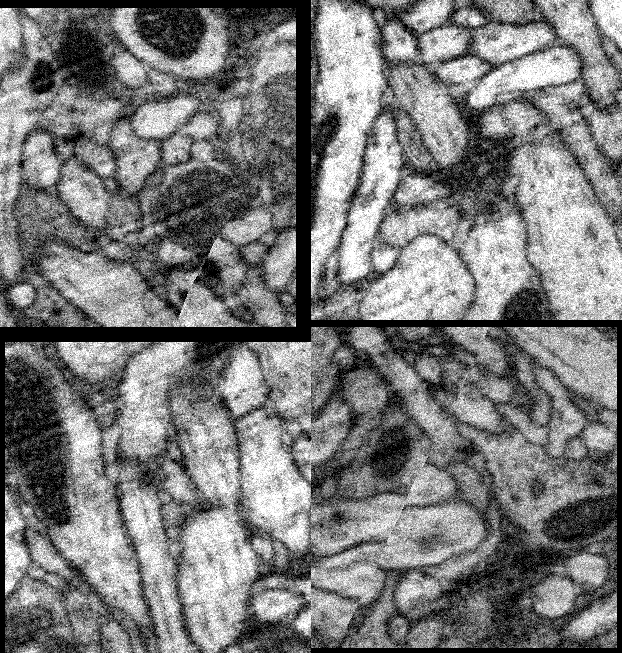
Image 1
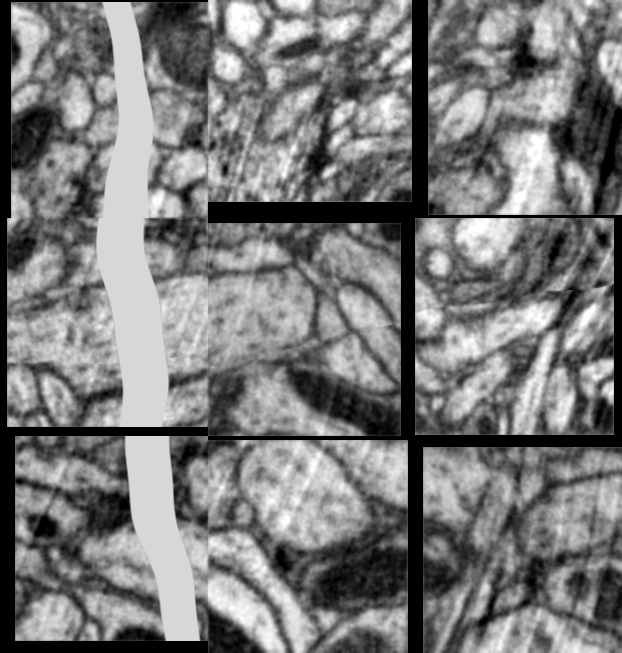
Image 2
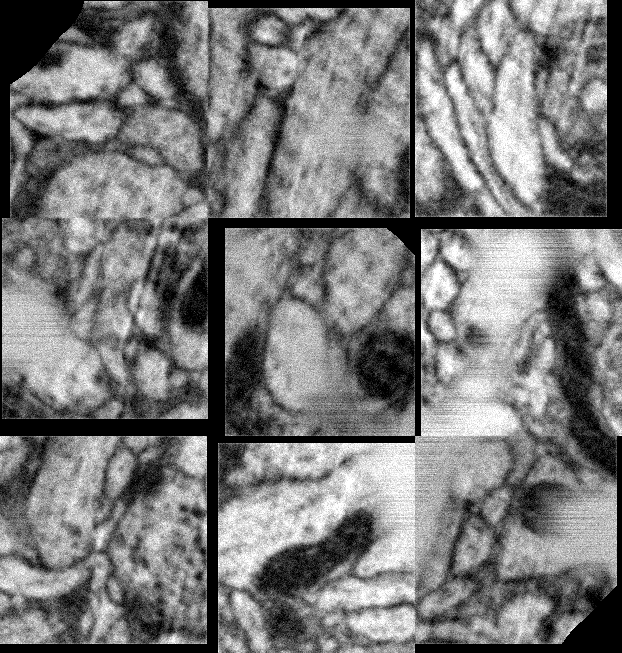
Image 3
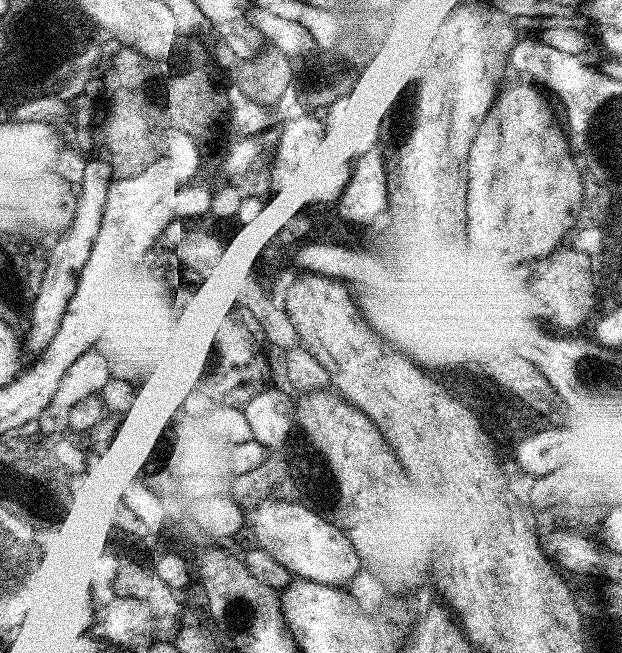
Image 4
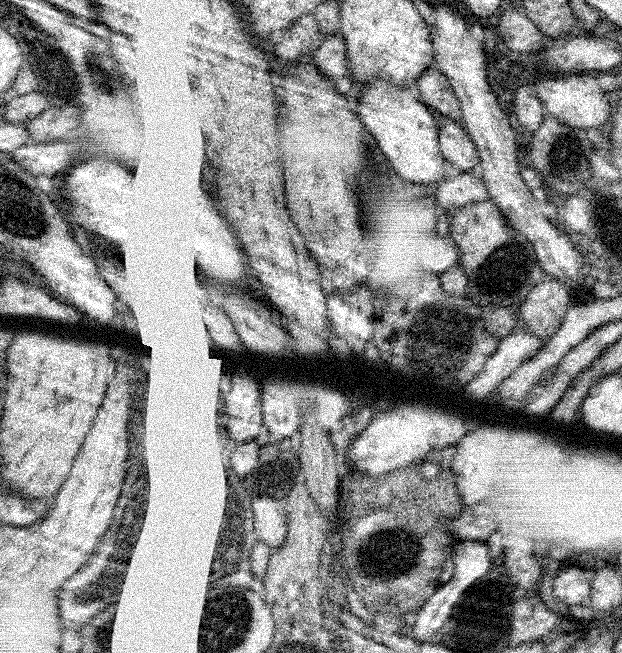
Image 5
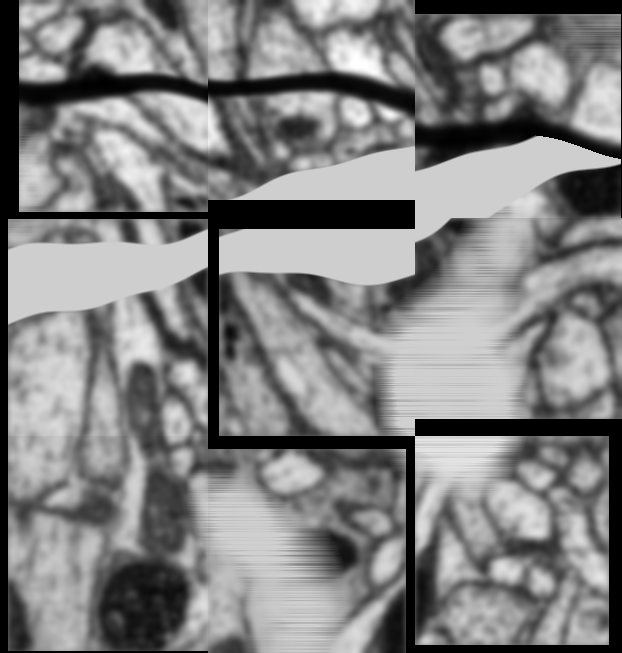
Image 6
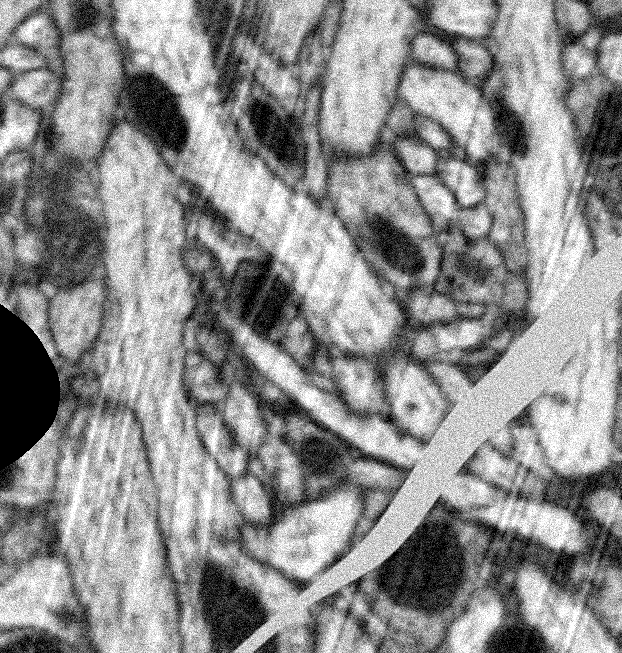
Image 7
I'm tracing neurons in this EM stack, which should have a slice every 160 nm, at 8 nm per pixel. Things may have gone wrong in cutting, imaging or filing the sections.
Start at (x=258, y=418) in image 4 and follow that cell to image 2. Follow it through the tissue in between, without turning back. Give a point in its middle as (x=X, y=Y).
(x=157, y=206)

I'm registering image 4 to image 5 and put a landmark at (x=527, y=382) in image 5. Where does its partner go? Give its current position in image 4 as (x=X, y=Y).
(x=75, y=321)

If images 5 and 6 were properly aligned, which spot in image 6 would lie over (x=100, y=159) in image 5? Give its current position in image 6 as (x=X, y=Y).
(x=133, y=53)

